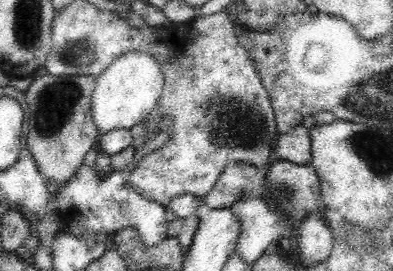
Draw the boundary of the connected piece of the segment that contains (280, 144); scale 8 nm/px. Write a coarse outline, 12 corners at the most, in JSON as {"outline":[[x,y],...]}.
{"outline":[[300,125],[280,134],[273,157],[311,163],[310,129]]}

